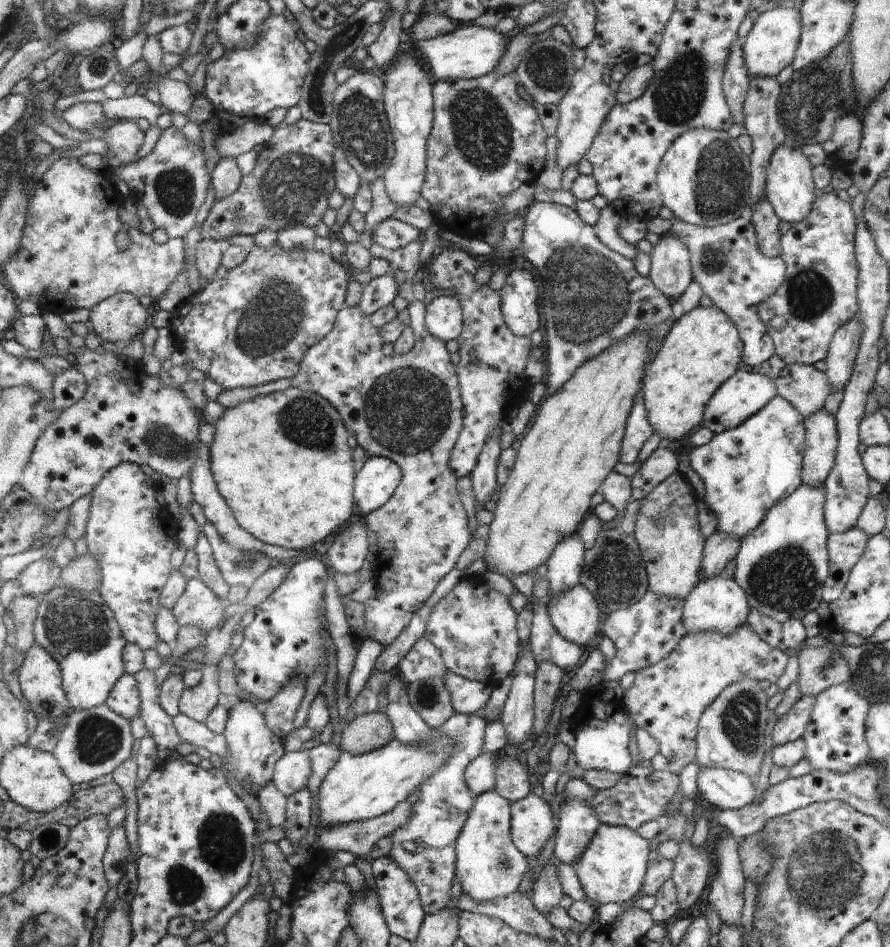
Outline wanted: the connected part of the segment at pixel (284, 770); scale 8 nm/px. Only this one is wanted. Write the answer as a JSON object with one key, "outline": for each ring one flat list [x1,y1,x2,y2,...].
{"outline":[[300,750,285,753,276,764,272,782,286,796,298,793,308,784,313,774,310,750]]}

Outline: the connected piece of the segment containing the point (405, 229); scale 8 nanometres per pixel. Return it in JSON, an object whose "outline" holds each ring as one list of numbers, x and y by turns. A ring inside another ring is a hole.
{"outline":[[391,217,377,224,372,234,377,243,392,251,399,250,422,236,422,230]]}

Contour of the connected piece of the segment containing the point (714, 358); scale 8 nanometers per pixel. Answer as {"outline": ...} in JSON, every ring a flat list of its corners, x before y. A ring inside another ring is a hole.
{"outline":[[715,306,697,307,682,316,677,316,669,334,663,339,659,352,646,368,643,380,643,398,648,408,648,417,652,427,661,438,674,443,686,444,689,436,704,424,704,416,709,399,724,380,737,370,739,356,742,356,743,344,736,326,729,316]]}

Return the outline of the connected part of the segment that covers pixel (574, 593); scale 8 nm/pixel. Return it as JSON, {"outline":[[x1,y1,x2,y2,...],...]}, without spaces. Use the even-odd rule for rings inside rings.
{"outline":[[583,584,547,600,553,626,567,640,589,646,601,632,601,608,596,596]]}

